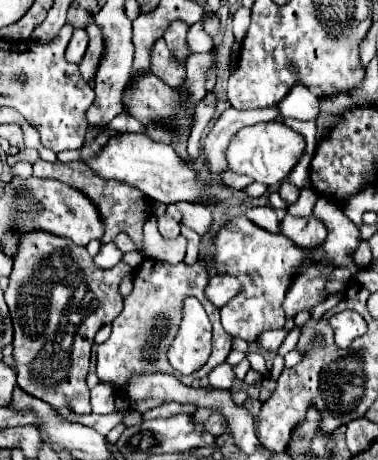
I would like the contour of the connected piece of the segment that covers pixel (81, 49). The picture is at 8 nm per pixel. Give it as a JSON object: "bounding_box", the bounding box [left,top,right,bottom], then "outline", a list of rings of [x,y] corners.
{"bounding_box":[67,28,89,64],"outline":[[[77,28],[73,32],[73,38],[71,38],[69,46],[67,46],[67,60],[69,62],[75,62],[75,64],[81,62],[83,54],[85,54],[85,48],[87,48],[87,40],[89,38],[87,38],[87,30],[85,28]]]}

